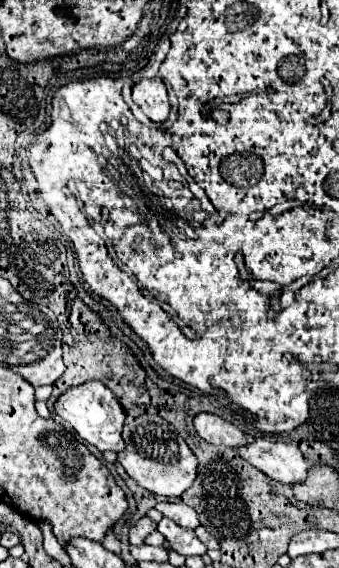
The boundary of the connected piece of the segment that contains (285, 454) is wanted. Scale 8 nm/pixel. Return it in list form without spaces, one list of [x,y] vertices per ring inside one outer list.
[[[256,439],[254,443],[240,447],[238,453],[264,475],[282,485],[298,485],[308,477],[310,465],[302,457],[298,445]]]

